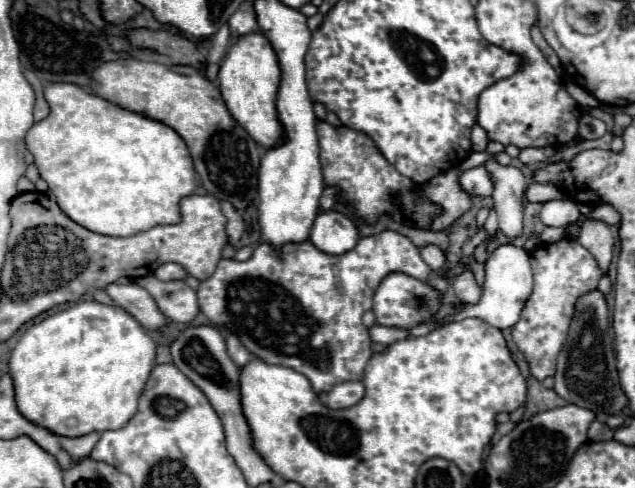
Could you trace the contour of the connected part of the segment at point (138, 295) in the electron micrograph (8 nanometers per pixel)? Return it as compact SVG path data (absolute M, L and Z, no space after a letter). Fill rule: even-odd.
M129 281L129 283L111 283L107 287L107 295L117 305L125 307L149 331L159 331L169 323L169 319L159 311L153 297L133 281Z

